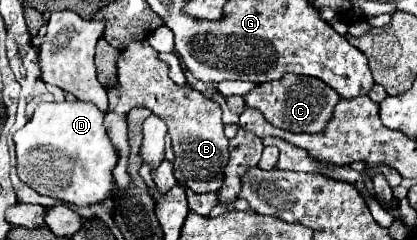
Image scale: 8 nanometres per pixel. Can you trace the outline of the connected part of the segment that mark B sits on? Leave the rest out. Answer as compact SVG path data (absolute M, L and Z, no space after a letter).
M133 40L121 50L117 60L117 94L109 94L109 108L127 114L131 108L143 106L165 120L173 150L175 150L175 178L193 192L217 192L223 184L223 170L229 162L227 138L223 134L221 108L197 90L185 90L169 78L169 66L159 60L157 52L147 40Z

